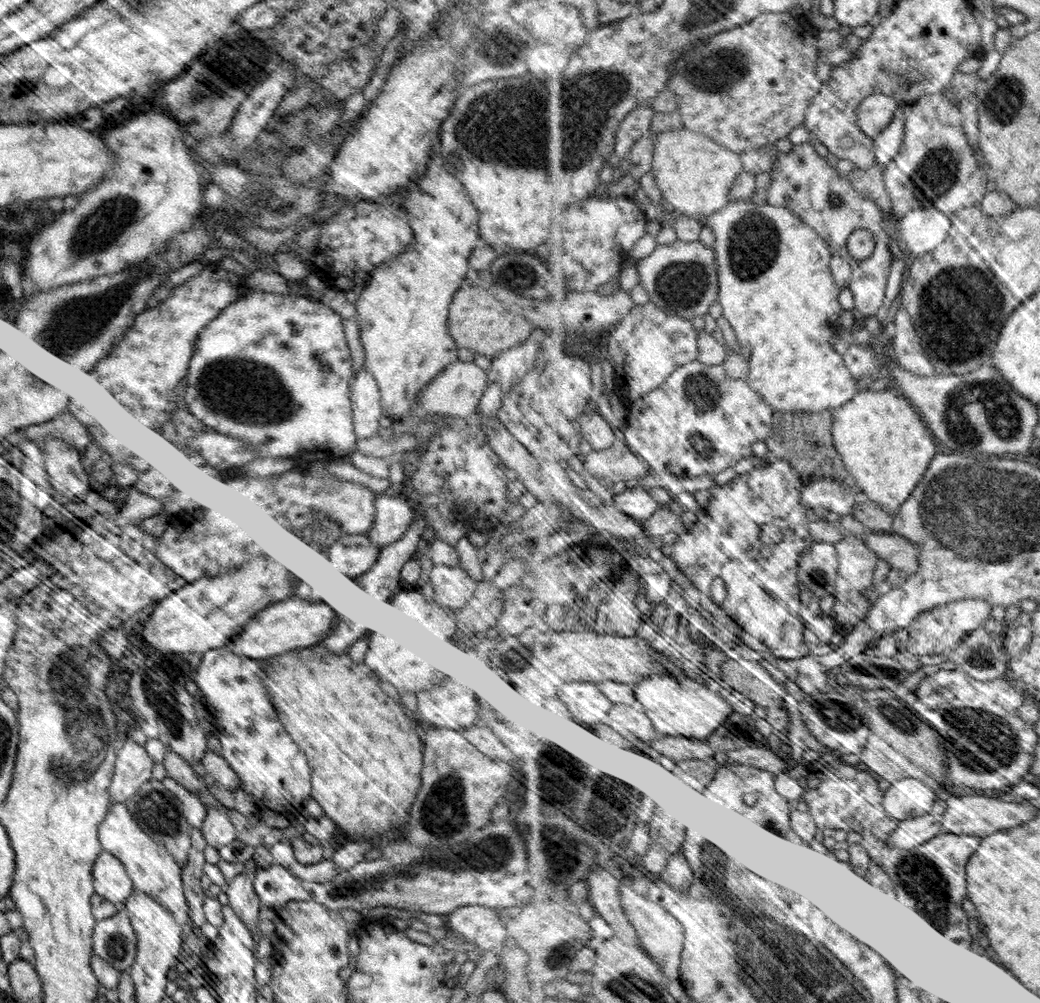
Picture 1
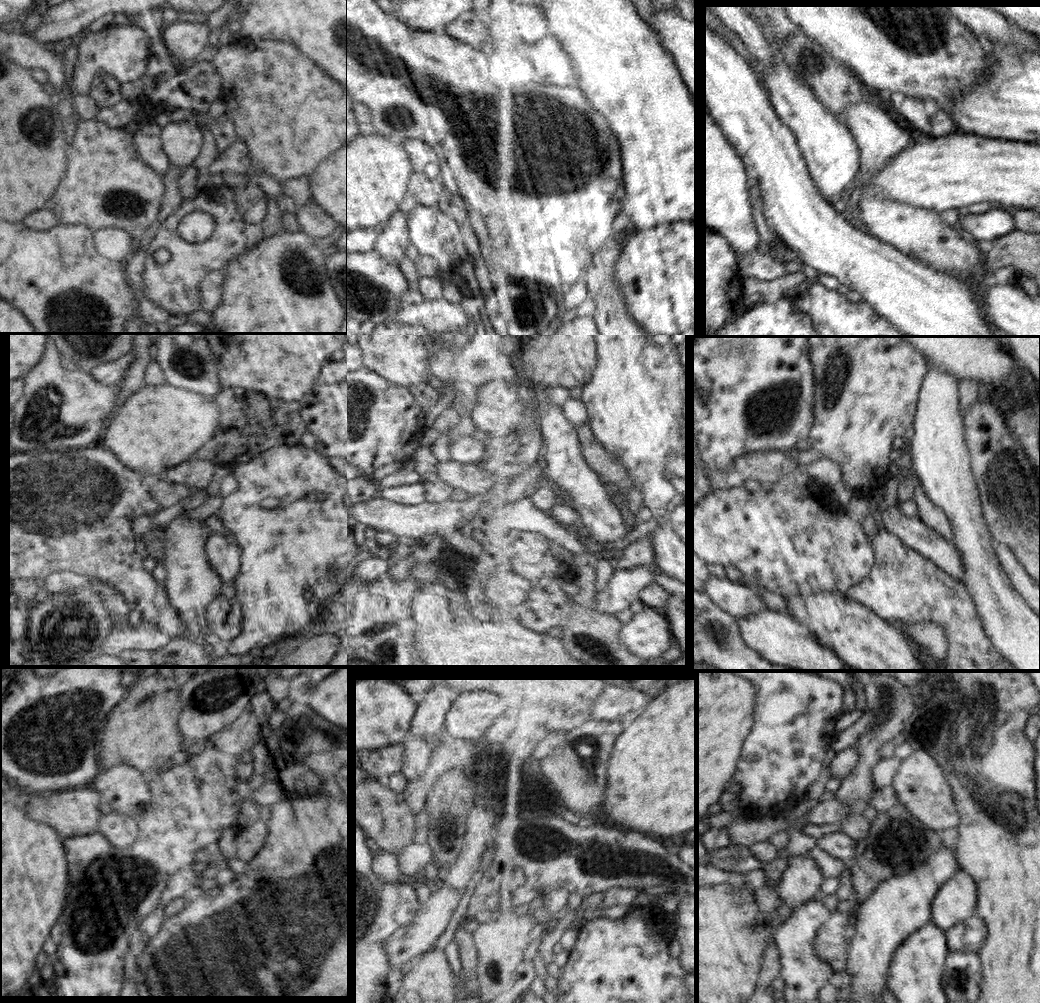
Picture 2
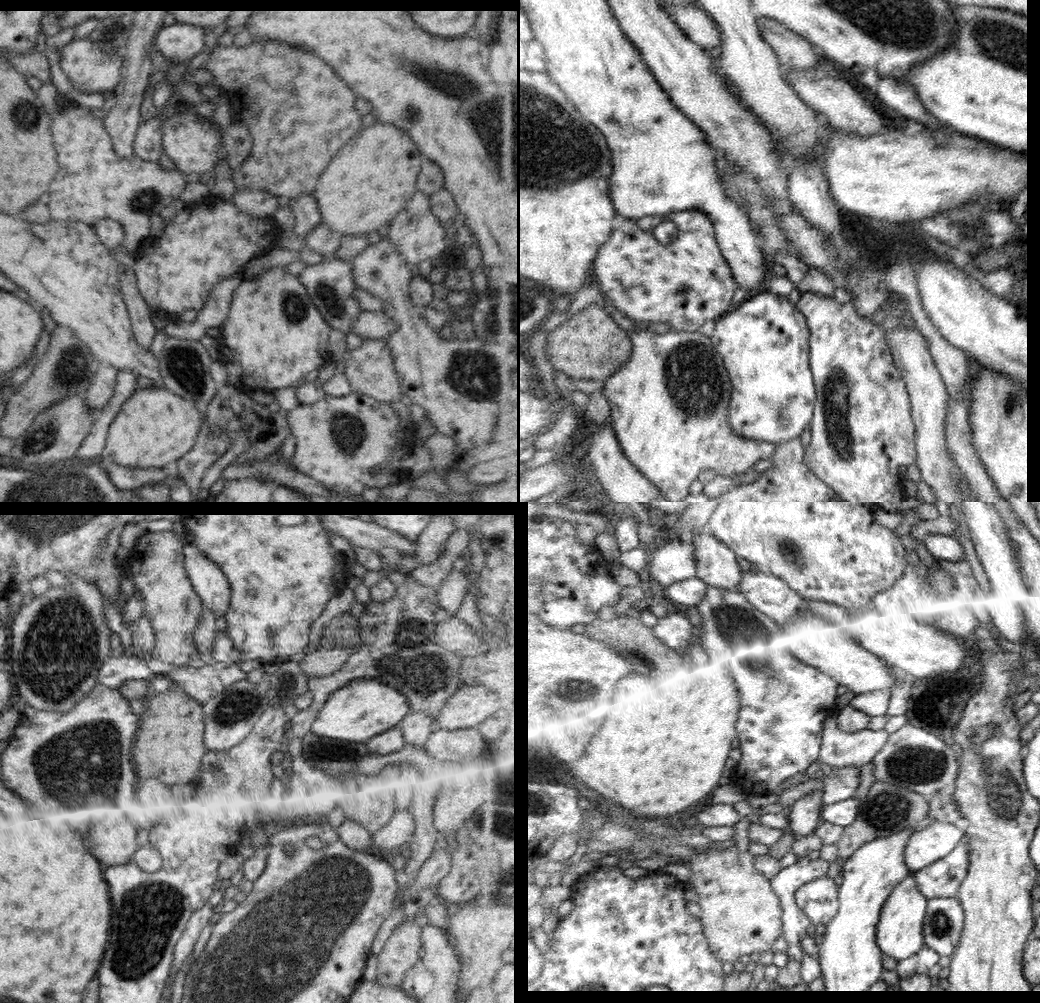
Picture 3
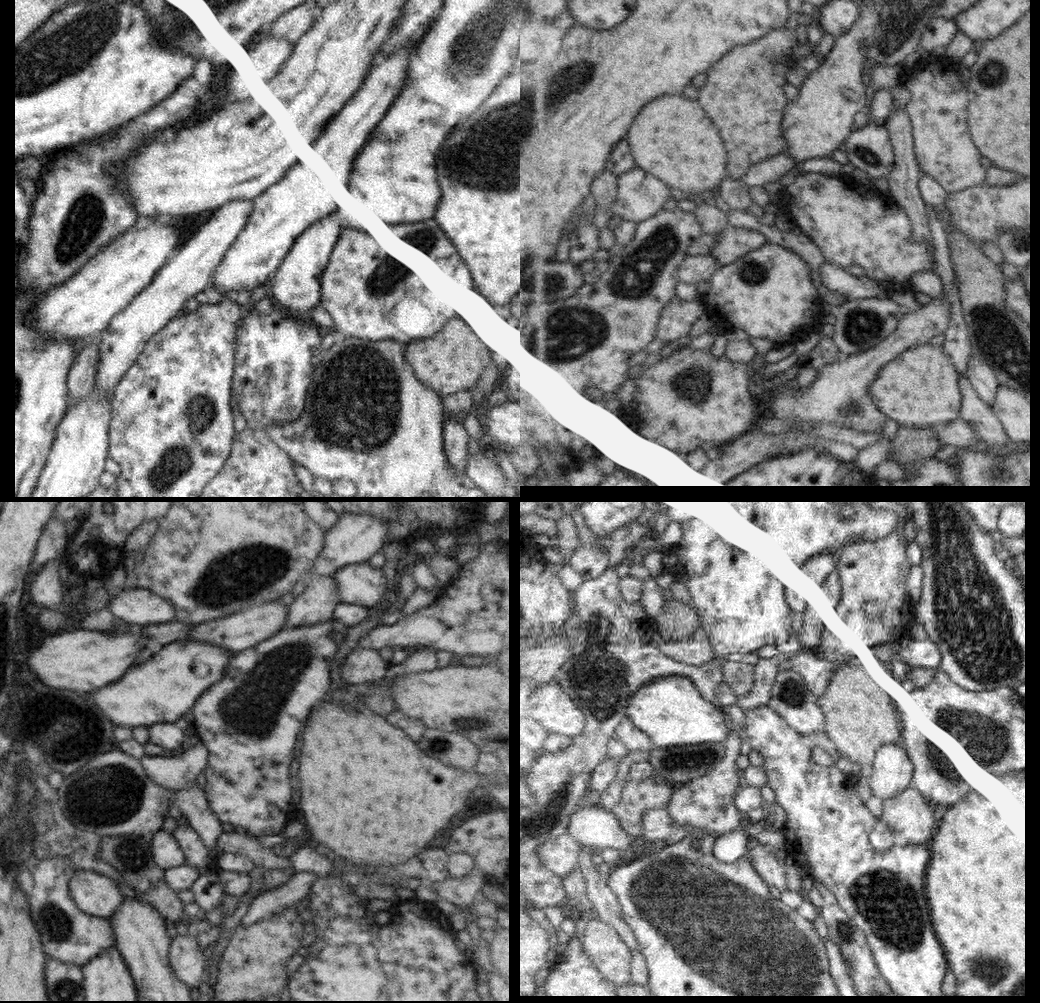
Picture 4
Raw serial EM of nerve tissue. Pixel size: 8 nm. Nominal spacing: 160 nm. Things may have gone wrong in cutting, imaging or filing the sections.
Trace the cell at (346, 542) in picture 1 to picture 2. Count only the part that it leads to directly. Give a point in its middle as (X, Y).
(736, 600)

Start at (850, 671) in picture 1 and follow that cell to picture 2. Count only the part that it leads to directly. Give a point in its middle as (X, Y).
(190, 658)

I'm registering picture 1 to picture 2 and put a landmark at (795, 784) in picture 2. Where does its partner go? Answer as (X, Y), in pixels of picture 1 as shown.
(250, 785)

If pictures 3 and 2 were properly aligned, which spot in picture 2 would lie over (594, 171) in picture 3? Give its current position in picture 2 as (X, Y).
(607, 182)

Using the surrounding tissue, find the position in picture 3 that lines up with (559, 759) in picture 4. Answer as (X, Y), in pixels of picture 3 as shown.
(464, 753)

